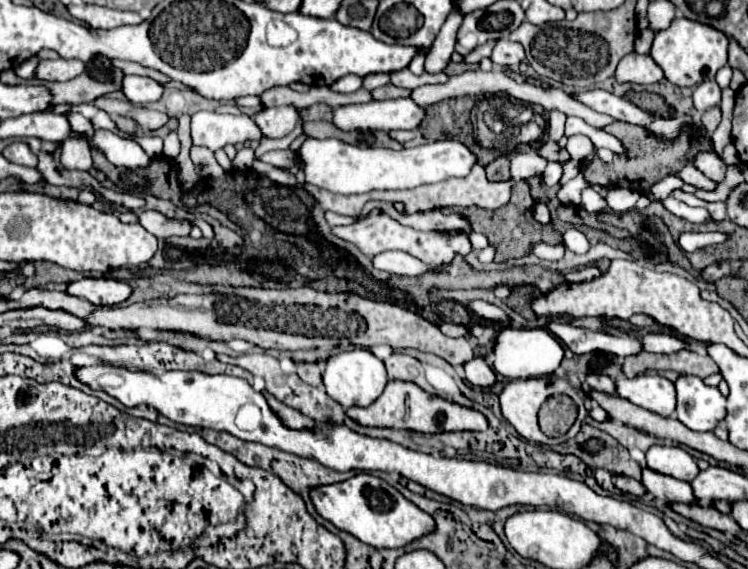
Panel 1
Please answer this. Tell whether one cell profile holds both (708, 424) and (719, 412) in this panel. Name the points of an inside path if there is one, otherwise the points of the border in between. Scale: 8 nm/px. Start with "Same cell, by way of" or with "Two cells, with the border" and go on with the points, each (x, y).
Same cell, by way of (712, 420)

